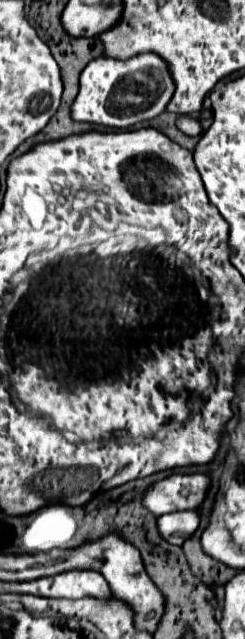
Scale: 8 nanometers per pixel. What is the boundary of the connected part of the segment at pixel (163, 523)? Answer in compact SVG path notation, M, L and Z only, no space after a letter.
M194 510L172 512L172 514L164 514L158 518L158 532L168 544L182 546L184 540L194 534L198 524L200 524L200 518L198 518L198 512Z

